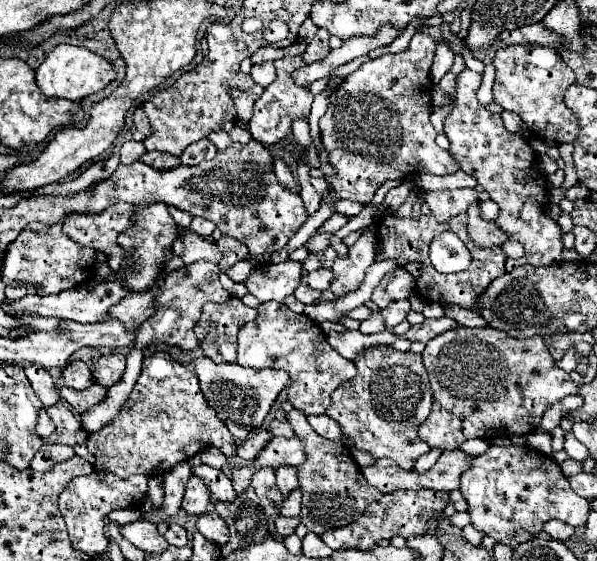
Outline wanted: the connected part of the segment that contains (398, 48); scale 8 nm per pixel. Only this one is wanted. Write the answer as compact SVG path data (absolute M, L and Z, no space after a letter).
M423 20L413 22L413 26L411 26L409 30L405 30L405 34L399 34L391 44L381 46L381 48L377 48L377 50L369 52L369 58L379 58L379 56L383 56L383 54L391 54L391 52L403 52L403 50L409 46L411 36L413 36L413 32L417 32L417 28L421 26L421 22L423 22Z

